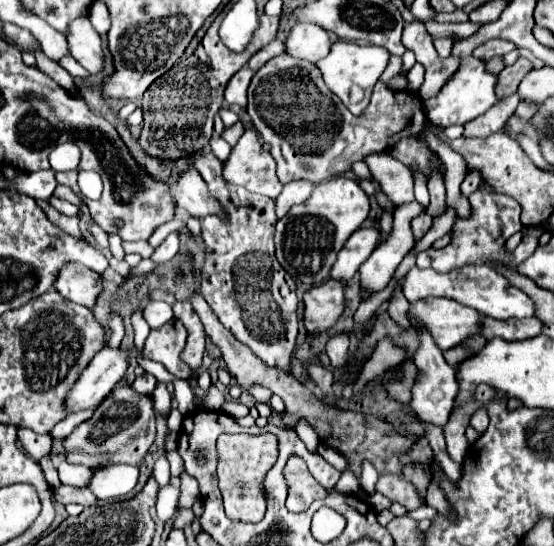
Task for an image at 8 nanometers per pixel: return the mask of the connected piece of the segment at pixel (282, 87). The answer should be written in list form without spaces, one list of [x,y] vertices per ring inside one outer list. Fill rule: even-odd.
[[[288,54],[270,58],[254,74],[248,88],[248,116],[262,140],[272,146],[282,184],[292,180],[318,184],[320,180],[344,174],[352,162],[362,160],[366,154],[392,148],[406,134],[418,136],[426,126],[420,96],[416,98],[414,92],[392,92],[382,82],[376,84],[364,114],[352,116],[340,98],[328,90],[316,64]],[[364,126],[368,126],[368,130],[364,130]]]

